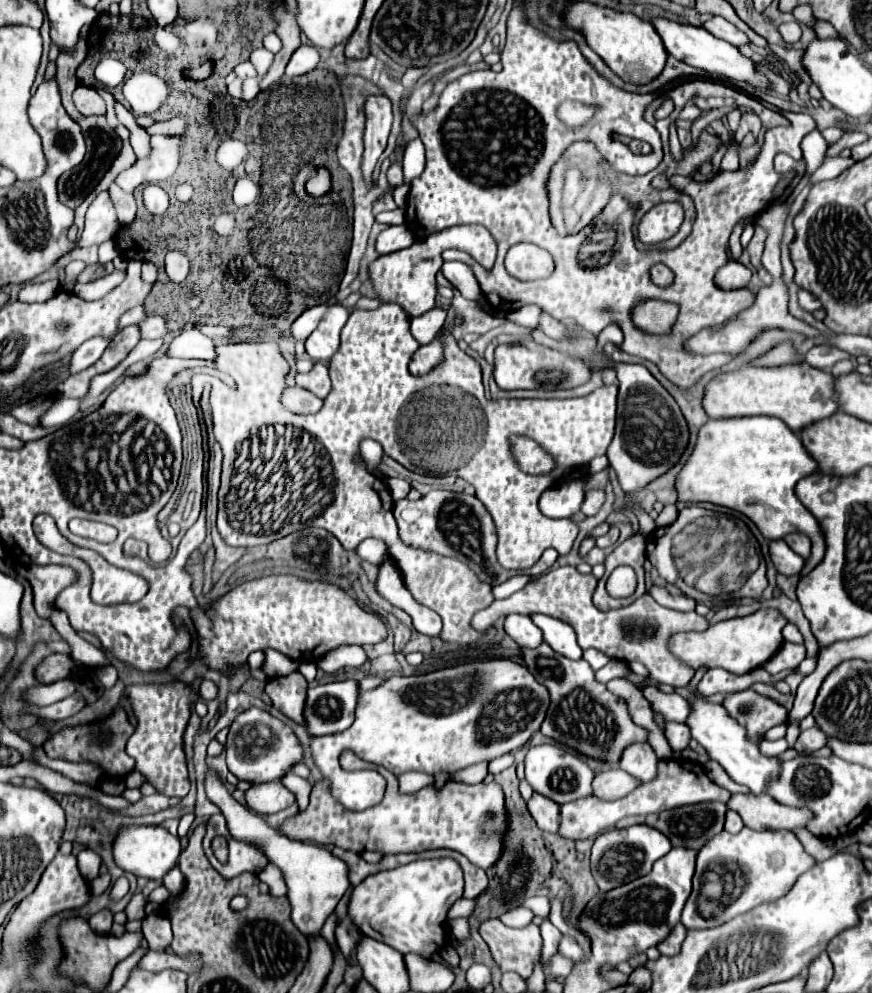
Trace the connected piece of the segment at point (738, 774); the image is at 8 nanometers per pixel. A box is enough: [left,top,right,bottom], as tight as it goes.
[687,667,781,795]

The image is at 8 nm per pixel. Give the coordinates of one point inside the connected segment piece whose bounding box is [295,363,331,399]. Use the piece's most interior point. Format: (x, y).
(317, 381)

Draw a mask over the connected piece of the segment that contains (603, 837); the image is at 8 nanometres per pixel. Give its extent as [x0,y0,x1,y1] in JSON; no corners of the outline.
[591,829,671,893]

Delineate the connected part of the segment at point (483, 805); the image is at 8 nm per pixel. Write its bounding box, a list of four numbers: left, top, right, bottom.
[279,753,505,869]

